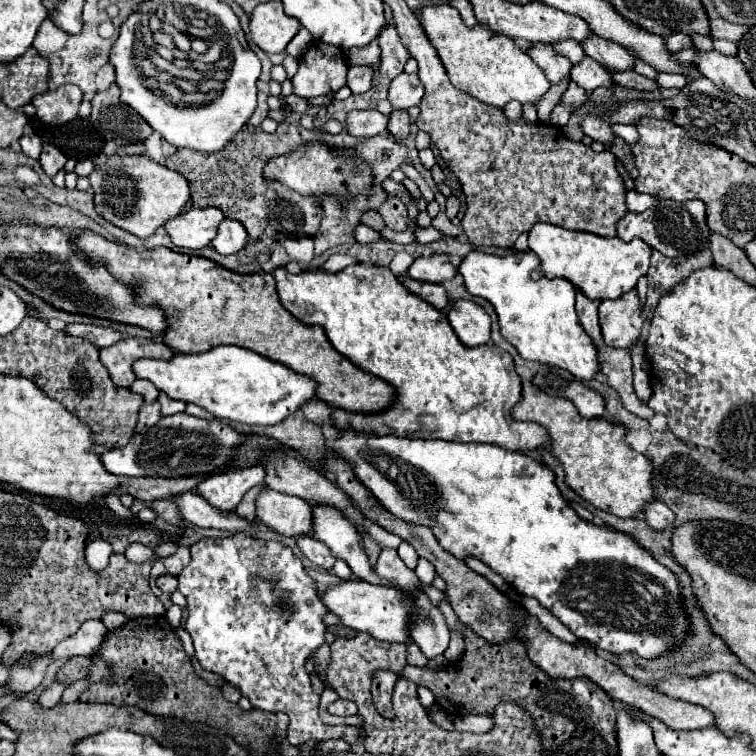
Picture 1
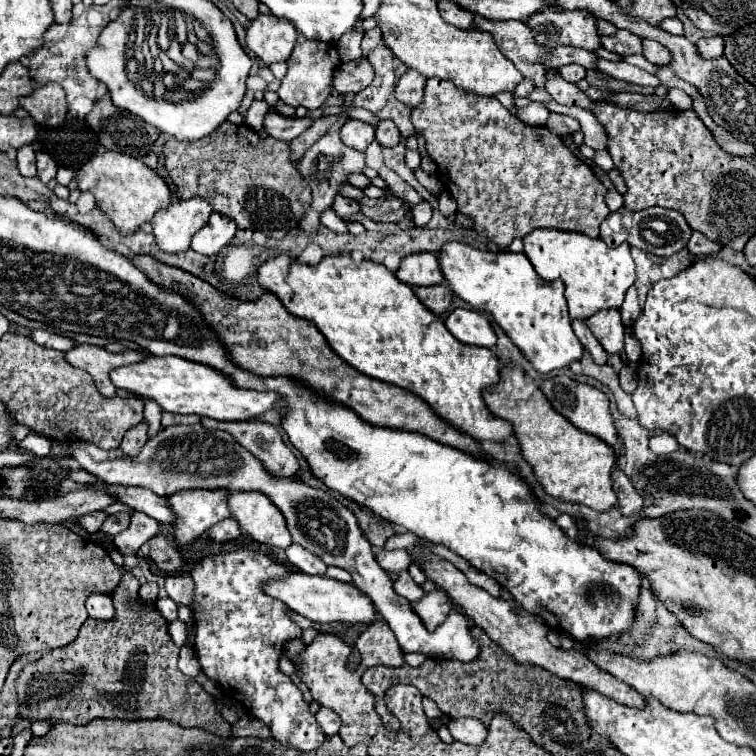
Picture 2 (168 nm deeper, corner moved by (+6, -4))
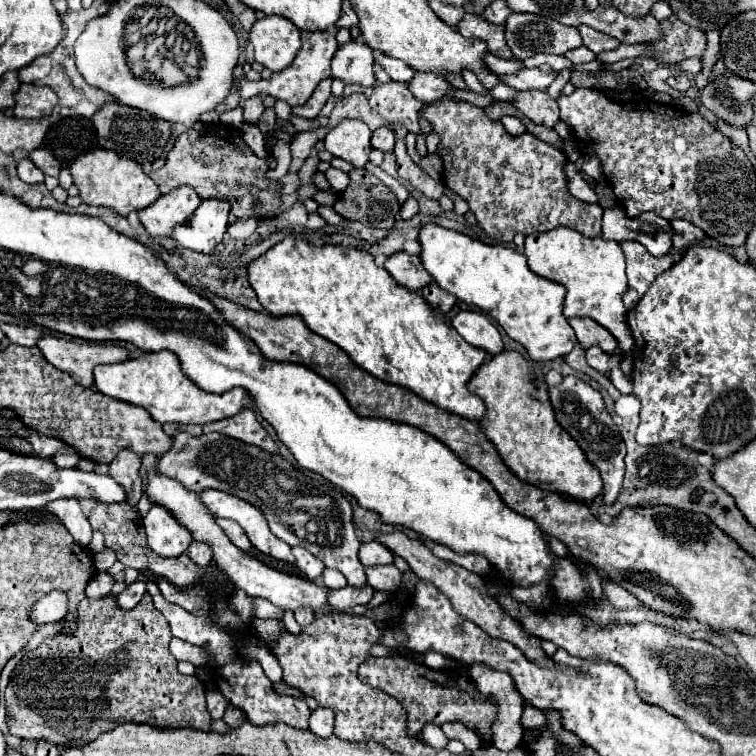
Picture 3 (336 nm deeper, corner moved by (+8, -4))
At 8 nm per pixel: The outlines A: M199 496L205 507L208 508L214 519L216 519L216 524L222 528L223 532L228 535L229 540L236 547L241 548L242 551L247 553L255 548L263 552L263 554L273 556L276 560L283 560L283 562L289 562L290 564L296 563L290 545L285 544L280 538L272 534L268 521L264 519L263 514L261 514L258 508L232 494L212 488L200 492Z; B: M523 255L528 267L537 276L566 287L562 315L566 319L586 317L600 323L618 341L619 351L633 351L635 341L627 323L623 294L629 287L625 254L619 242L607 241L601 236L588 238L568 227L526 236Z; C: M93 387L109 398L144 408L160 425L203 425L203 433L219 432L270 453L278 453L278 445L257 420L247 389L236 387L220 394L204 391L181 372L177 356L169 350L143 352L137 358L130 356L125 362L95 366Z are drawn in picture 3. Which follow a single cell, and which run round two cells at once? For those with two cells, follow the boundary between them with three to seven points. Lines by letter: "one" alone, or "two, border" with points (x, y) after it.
A: two, border (216, 519), (229, 518), (235, 521), (254, 547)
B: one
C: two, border (251, 408), (248, 406), (244, 407), (236, 414), (203, 425)

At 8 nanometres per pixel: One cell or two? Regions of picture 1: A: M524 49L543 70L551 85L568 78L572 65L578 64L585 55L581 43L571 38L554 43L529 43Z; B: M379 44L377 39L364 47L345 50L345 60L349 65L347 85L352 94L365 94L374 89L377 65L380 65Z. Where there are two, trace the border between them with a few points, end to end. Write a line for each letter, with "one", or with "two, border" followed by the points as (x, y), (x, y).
A: two, border (551, 43), (551, 47), (557, 53), (564, 55), (573, 64)
B: two, border (349, 66), (369, 65), (375, 70)

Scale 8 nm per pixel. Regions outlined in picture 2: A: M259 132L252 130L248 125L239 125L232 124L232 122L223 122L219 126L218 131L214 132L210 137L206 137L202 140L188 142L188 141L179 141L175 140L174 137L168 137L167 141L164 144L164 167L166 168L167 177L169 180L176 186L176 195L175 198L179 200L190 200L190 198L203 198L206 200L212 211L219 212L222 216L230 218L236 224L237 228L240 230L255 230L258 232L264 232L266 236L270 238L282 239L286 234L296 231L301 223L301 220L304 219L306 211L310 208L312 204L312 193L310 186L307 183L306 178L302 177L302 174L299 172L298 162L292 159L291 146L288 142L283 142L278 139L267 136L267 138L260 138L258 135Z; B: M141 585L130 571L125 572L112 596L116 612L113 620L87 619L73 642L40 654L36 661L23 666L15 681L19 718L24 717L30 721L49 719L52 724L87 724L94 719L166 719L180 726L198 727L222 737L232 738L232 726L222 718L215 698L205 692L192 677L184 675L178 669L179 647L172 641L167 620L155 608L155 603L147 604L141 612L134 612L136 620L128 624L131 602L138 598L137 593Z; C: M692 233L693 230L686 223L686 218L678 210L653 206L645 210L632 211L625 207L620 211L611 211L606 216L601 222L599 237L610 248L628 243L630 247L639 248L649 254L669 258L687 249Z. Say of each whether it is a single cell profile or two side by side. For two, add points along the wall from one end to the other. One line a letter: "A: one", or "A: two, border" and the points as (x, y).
A: one
B: one
C: one

